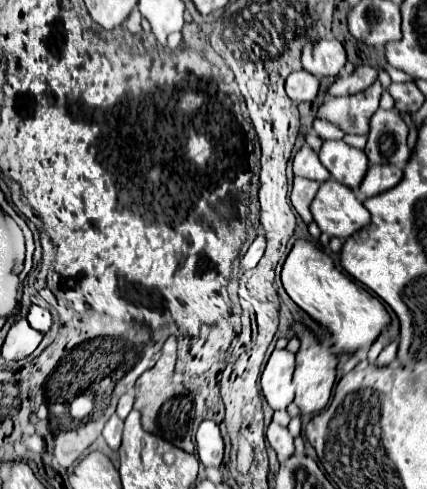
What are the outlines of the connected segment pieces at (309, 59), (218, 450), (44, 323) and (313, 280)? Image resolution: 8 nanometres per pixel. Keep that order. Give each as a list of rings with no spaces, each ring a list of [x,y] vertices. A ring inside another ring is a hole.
[[[320,39],[306,43],[302,51],[302,67],[316,77],[336,77],[346,63],[344,45],[338,39]]]
[[[202,421],[196,433],[196,449],[200,455],[200,461],[206,467],[220,467],[222,455],[224,455],[224,443],[220,429],[214,421]]]
[[[32,305],[30,313],[28,313],[28,323],[32,327],[38,327],[42,333],[46,333],[50,329],[50,325],[52,325],[52,313],[46,307]]]
[[[298,239],[294,243],[282,267],[282,285],[290,299],[312,319],[322,323],[330,331],[332,343],[346,353],[356,353],[366,343],[374,341],[390,323],[382,301],[364,285],[354,283],[346,273],[336,269],[332,257],[312,239]]]

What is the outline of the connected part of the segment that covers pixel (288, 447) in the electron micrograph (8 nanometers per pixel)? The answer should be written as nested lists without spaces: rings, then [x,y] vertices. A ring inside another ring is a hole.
[[[272,421],[266,431],[266,439],[278,453],[278,461],[284,461],[294,453],[294,437],[290,435],[288,427],[282,427],[280,423]]]

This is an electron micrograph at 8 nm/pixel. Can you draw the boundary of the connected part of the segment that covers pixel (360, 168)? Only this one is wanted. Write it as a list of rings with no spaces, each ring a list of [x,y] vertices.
[[[342,139],[324,141],[324,155],[320,149],[320,161],[336,181],[340,181],[352,189],[358,189],[358,185],[362,183],[362,179],[368,171],[366,153],[362,149],[348,145]]]

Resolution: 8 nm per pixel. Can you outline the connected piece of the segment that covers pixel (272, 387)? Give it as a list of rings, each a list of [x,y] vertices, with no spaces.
[[[274,349],[262,373],[262,391],[272,409],[286,409],[294,401],[292,373],[294,353],[288,349]]]

